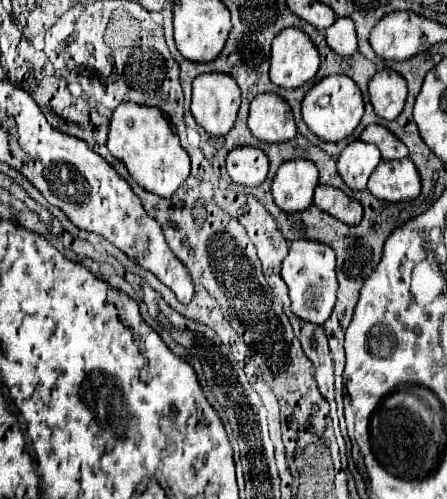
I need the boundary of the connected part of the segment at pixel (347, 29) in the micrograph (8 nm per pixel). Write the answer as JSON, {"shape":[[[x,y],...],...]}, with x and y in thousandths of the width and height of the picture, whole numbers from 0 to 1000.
{"shape":[[[754,34],[749,46],[727,62],[727,78],[754,110],[790,110],[799,102],[794,50],[781,34]]]}

